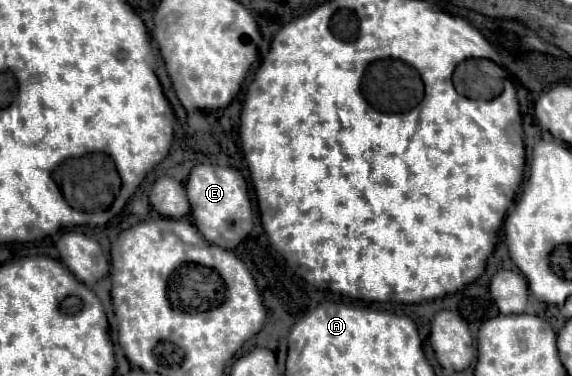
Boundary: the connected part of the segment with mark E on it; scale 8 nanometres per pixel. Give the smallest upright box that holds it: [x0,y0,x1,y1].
[185,165,253,249]

